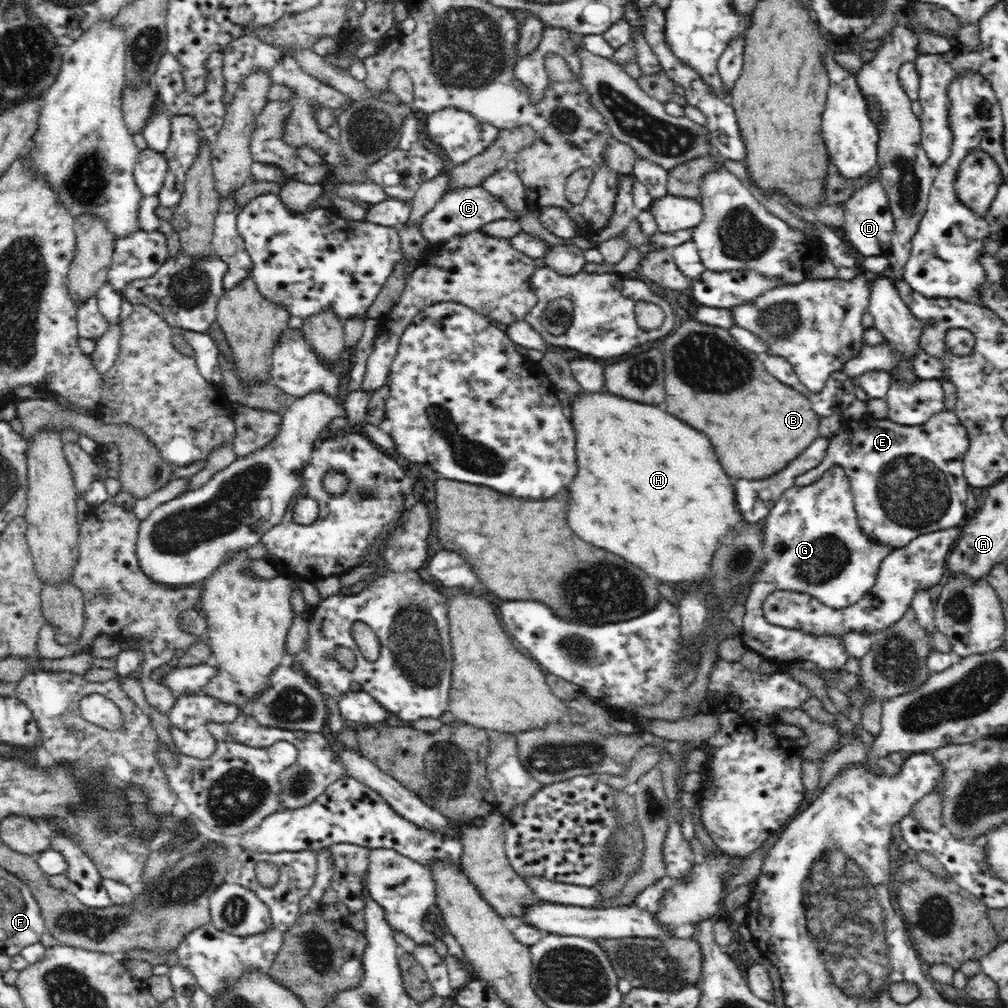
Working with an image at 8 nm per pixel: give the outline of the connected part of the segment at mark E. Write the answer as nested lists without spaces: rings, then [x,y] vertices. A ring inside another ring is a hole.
[[[946,409],[924,424],[906,426],[890,419],[847,420],[844,418],[842,428],[829,438],[824,460],[816,468],[801,473],[796,477],[796,486],[803,487],[820,480],[828,470],[841,468],[849,480],[854,496],[854,508],[857,522],[869,540],[885,546],[903,547],[917,536],[934,531],[963,526],[964,513],[974,491],[963,473],[964,456],[969,448],[968,431],[952,411]]]

